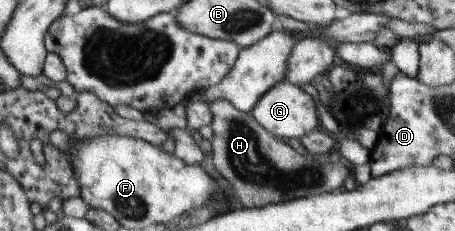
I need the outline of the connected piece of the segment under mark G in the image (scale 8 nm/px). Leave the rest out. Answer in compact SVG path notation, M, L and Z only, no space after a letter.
M288 81L277 83L269 89L258 100L251 113L266 131L280 139L301 139L307 133L321 128L314 97Z

